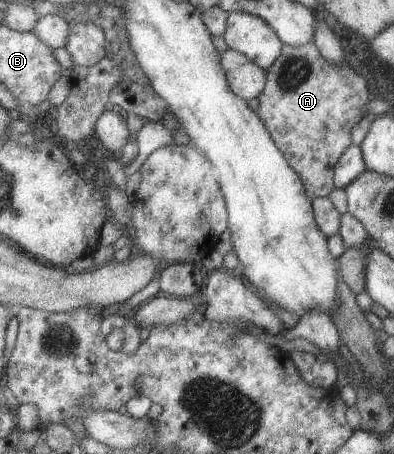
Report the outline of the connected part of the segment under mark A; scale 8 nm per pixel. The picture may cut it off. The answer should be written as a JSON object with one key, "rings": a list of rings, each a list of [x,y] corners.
{"rings":[[[313,42],[299,46],[282,44],[280,55],[267,69],[266,83],[256,97],[259,103],[256,115],[288,165],[298,174],[310,201],[326,197],[333,190],[334,166],[340,154],[351,144],[350,129],[366,115],[368,94],[366,82],[356,70],[348,63],[339,66],[328,63]]]}

